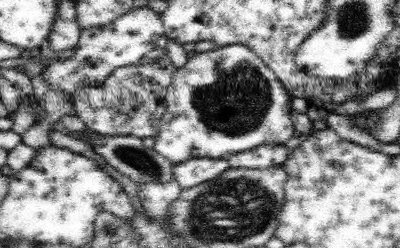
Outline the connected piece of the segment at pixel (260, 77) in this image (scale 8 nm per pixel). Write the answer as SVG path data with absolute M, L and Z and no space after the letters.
M242 45L218 48L207 53L197 53L187 62L184 67L177 69L167 92L167 109L158 133L153 135L153 149L171 161L173 166L192 159L228 160L231 155L248 151L263 143L285 144L294 134L294 126L290 122L292 97L274 73L250 49Z

